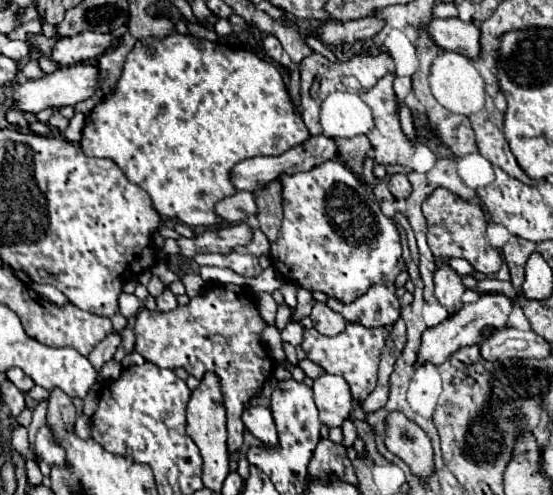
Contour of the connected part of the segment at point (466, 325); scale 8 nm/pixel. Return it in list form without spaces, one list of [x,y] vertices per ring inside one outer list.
[[[481,294],[481,298],[475,304],[465,304],[455,316],[447,318],[445,322],[441,322],[441,324],[437,324],[433,328],[427,328],[423,332],[421,346],[419,346],[419,356],[417,356],[415,366],[421,366],[421,364],[439,366],[457,348],[479,344],[479,340],[483,340],[483,334],[481,334],[483,328],[485,326],[503,328],[507,324],[507,318],[511,314],[511,308],[513,308],[513,300],[509,296],[503,296],[503,294]]]

